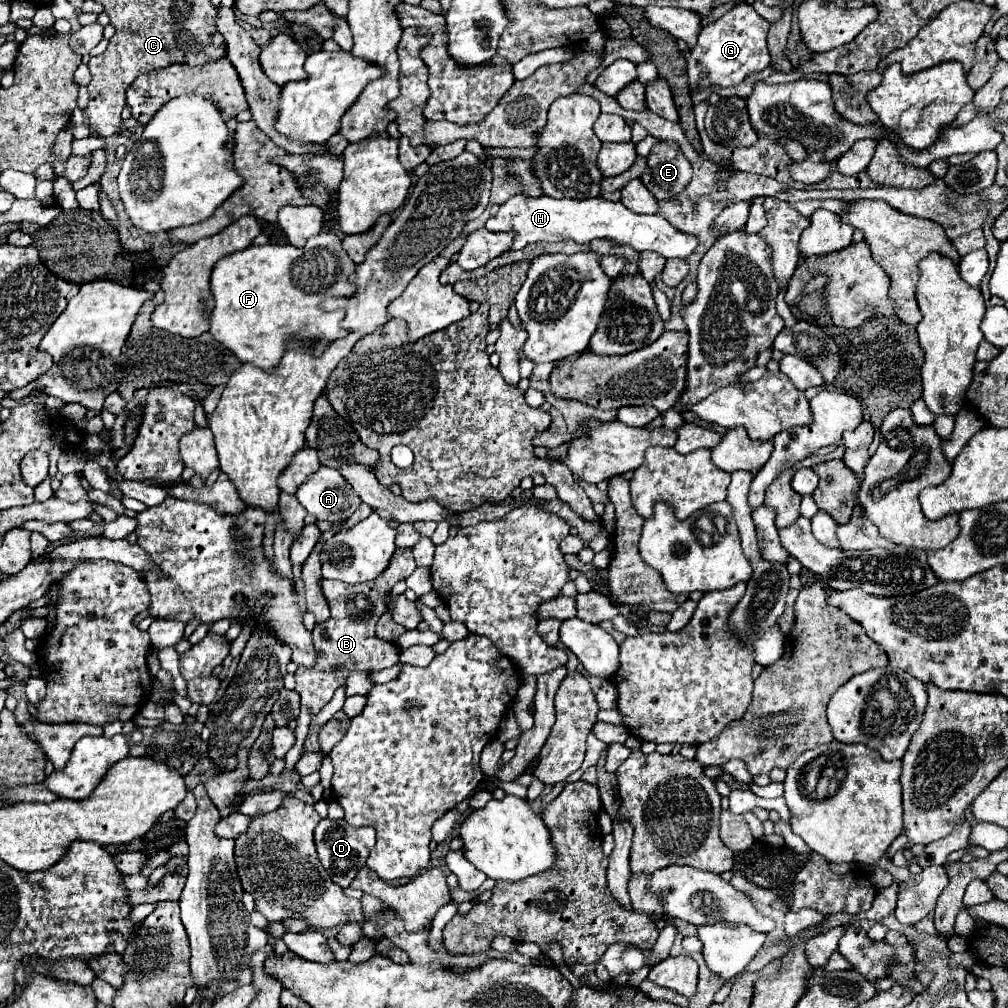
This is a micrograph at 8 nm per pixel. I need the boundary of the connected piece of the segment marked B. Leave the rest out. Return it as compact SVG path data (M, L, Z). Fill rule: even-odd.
M397 548L393 554L393 560L389 562L389 568L381 576L369 582L361 584L345 584L341 580L319 580L321 592L327 598L327 604L331 608L331 616L325 624L315 624L311 638L317 652L317 662L311 668L297 668L295 672L295 690L301 696L301 714L297 718L297 744L287 752L285 756L285 768L283 774L291 772L301 758L301 748L307 738L307 728L313 720L313 716L331 700L333 692L345 684L345 678L351 670L359 672L371 672L371 670L383 670L391 668L399 662L399 650L393 648L391 642L375 638L375 624L379 616L385 612L385 592L393 588L395 582L405 580L415 570L415 560L411 554L411 548Z

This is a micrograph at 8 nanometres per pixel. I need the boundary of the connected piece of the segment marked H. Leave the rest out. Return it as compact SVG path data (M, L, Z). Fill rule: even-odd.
M517 194L509 198L505 204L501 204L499 212L487 220L485 228L491 232L513 232L515 234L513 250L521 250L527 244L535 244L535 242L575 240L577 244L585 244L595 238L609 238L613 242L627 244L637 252L653 250L663 258L685 258L697 246L697 238L675 230L661 216L635 214L619 202L609 202L601 198L571 200L571 198L551 198L551 196L533 198L533 196Z

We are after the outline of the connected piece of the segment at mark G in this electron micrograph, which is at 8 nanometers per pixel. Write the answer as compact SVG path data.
M739 2L719 20L705 26L697 38L697 44L687 56L687 78L691 92L699 92L701 88L735 88L749 74L767 68L771 64L767 50L767 30L769 22L761 18L747 2Z

